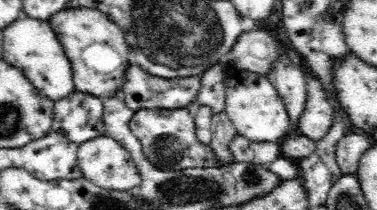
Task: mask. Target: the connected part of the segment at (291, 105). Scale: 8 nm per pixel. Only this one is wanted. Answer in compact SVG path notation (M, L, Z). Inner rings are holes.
M279 52L267 78L275 85L279 96L283 99L291 124L296 130L307 100L305 74L293 65L285 53Z

